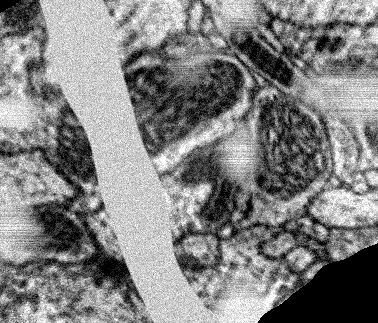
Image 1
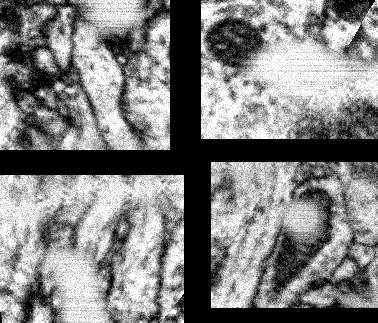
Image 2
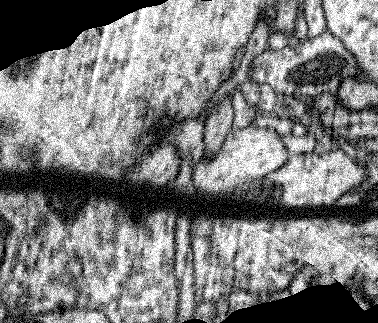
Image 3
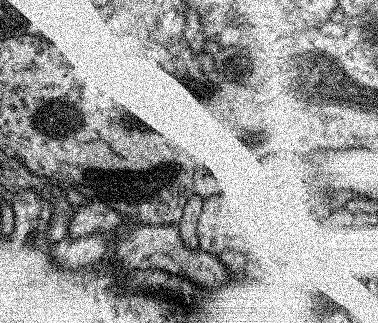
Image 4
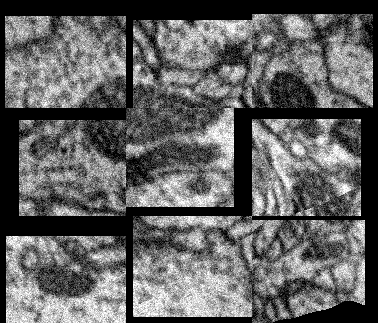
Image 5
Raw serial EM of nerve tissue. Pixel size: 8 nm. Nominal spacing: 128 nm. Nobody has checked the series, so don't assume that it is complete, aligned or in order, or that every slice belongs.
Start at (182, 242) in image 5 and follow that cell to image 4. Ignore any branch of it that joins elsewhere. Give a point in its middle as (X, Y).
(83, 120)

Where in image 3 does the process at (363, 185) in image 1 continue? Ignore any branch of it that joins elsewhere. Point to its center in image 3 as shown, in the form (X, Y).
(314, 7)

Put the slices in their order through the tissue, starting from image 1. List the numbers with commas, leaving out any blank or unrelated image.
1, 5, 3, 4, 2

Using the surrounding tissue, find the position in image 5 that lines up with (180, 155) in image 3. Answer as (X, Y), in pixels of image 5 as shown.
(174, 226)

